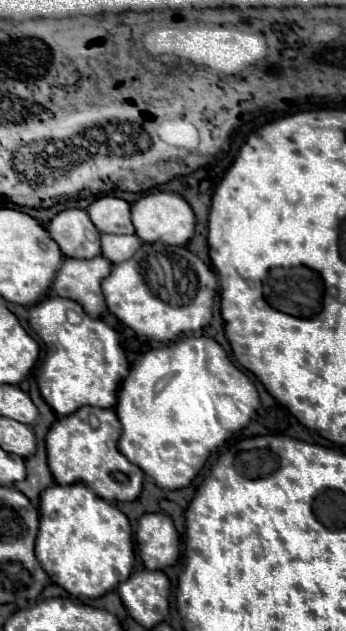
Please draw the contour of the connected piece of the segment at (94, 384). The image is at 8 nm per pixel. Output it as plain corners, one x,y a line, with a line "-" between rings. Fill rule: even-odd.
46,297
38,305
30,307
30,327
44,345
44,361
36,369
39,390
44,401
58,415
72,415
76,409
80,409
84,405
102,407
102,409
112,409
116,405
118,381
122,381
128,376
128,359
124,348
118,341
118,333
112,327
108,327
102,319
90,319
76,301
70,301
64,297
-
70,309
82,317
82,321
78,325
72,325
68,321
66,313

